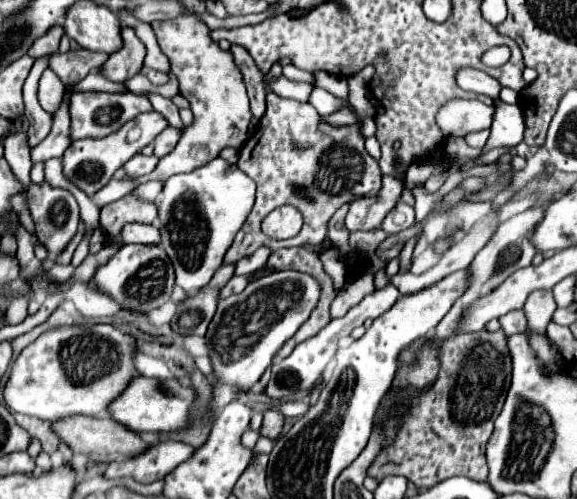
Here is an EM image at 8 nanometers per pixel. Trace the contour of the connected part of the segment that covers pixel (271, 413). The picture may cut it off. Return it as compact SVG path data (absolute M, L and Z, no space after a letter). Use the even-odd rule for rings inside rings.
M268 410L264 414L264 422L262 422L260 434L266 436L266 438L276 440L282 434L282 428L284 428L284 416L278 410Z

